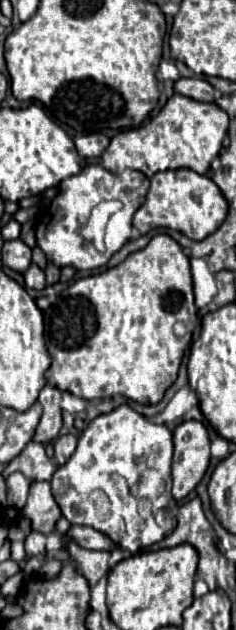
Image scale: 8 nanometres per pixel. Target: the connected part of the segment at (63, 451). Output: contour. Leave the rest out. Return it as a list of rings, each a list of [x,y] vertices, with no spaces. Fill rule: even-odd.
[[[72,434],[60,436],[60,438],[54,442],[54,450],[56,450],[56,460],[58,460],[58,464],[62,466],[62,464],[72,456],[72,452],[76,450],[76,436],[72,436]]]

